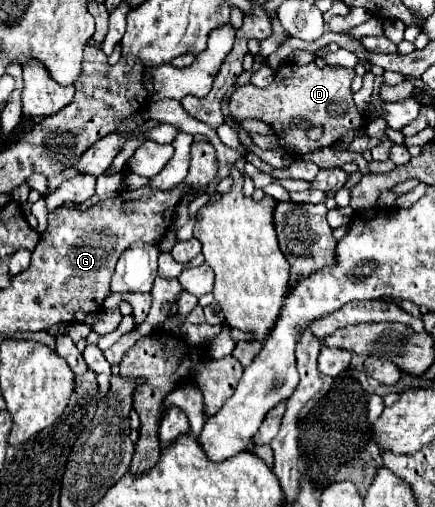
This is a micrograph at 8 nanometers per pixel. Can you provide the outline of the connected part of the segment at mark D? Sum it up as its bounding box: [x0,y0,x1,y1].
[230,62,364,156]

